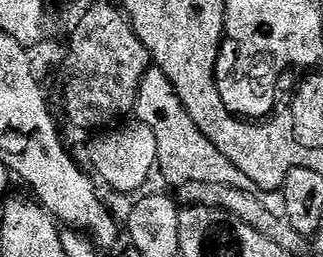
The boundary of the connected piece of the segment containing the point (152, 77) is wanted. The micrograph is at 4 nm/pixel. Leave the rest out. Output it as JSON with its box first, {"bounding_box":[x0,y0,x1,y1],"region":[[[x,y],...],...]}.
{"bounding_box":[133,67,255,192],"region":[[[156,67],[146,70],[136,95],[133,116],[144,127],[149,127],[156,138],[157,169],[163,173],[170,187],[181,187],[192,183],[222,183],[236,187],[236,191],[255,192],[255,187],[230,160],[203,135],[200,127],[192,123],[192,115],[184,111],[184,105],[176,95],[172,83],[164,71]]]}

